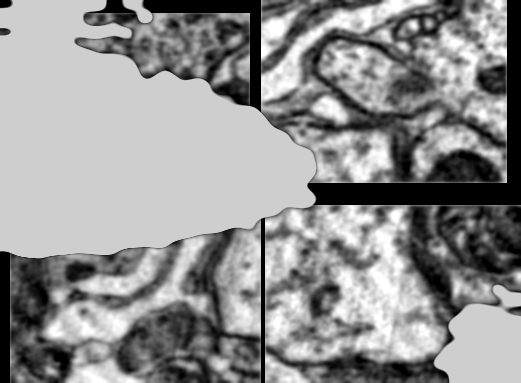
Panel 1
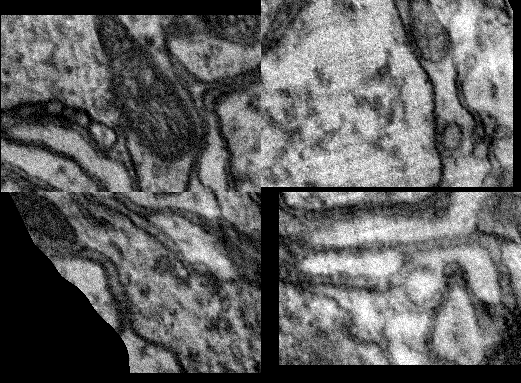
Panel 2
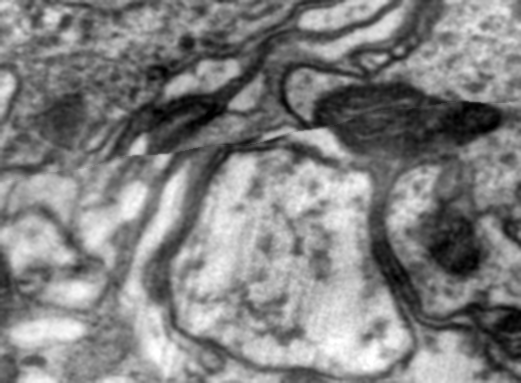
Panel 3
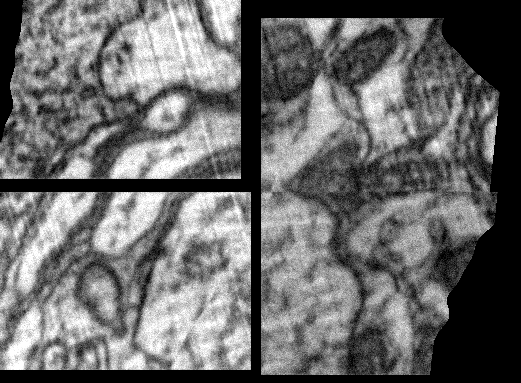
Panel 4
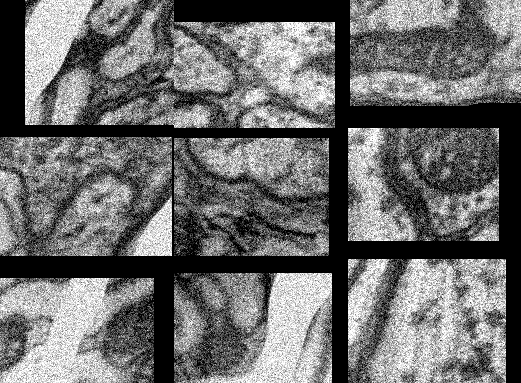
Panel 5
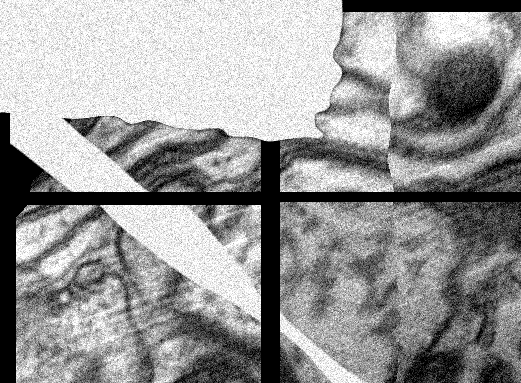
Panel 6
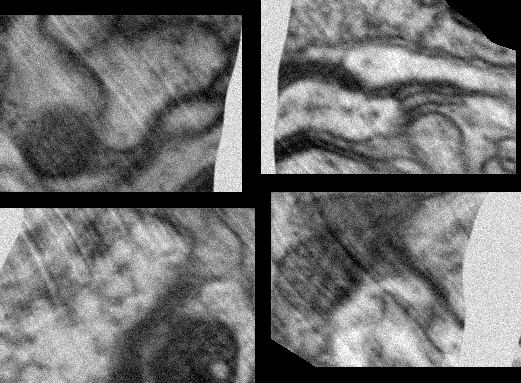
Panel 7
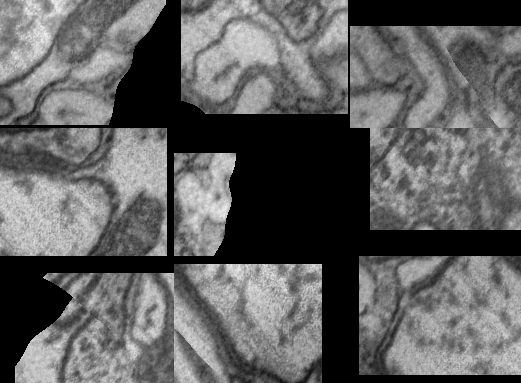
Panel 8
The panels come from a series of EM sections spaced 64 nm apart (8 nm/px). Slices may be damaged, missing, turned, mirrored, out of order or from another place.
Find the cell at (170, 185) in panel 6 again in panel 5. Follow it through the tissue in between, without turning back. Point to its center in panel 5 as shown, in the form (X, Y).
(182, 64)

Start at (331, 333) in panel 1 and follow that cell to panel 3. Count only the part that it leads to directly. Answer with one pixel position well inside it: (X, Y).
(279, 269)

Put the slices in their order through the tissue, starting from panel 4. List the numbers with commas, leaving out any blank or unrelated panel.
4, 7, 6, 5, 1, 8, 2, 3

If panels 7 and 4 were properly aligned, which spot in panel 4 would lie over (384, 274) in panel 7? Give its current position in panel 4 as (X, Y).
(370, 212)

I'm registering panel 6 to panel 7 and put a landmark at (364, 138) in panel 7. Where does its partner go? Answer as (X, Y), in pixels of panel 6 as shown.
(237, 179)

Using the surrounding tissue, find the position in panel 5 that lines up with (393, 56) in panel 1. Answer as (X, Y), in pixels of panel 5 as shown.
(203, 42)

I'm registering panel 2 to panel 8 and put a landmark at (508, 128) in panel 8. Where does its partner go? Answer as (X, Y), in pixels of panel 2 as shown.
(242, 297)

